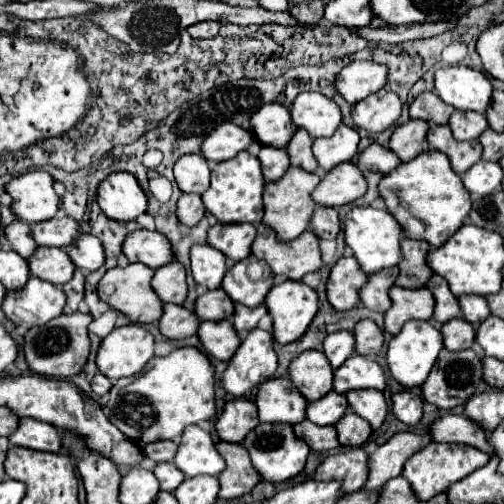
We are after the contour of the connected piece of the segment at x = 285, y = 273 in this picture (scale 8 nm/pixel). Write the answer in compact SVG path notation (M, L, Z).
M263 223L257 225L257 237L253 243L253 255L257 259L267 261L273 275L281 275L285 279L301 279L311 271L321 269L321 253L319 253L319 239L305 231L299 239L291 243L279 243L275 231L265 227Z

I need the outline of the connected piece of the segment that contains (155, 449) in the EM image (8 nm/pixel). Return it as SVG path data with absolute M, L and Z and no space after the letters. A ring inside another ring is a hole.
M155 441L155 443L149 443L149 445L145 445L145 449L143 449L145 457L153 459L155 463L173 461L173 457L175 457L175 451L177 451L177 445L175 445L173 441Z

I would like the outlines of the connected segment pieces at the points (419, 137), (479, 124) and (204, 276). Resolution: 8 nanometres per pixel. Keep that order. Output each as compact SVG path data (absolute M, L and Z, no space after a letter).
M411 119L399 127L395 127L391 139L389 139L389 149L401 159L401 161L411 161L419 153L429 149L429 143L425 139L427 135L427 121Z
M455 111L449 119L449 127L455 135L455 139L477 139L485 127L487 119L483 113L471 113L471 111Z
M209 245L191 247L191 273L197 285L207 289L217 289L227 271L225 255Z

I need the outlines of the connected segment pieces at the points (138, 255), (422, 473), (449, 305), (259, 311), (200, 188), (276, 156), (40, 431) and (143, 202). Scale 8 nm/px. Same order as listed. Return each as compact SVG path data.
M139 229L127 235L123 243L123 253L131 263L143 263L151 269L159 269L167 263L171 263L173 253L167 237L163 237L157 231Z
M429 443L427 447L423 447L421 451L417 451L403 469L403 477L411 483L413 491L419 493L419 499L427 501L443 491L447 491L453 483L461 481L463 477L467 477L469 473L473 473L475 469L487 465L489 455L469 447L469 445L457 445L457 443Z
M433 275L429 281L427 281L427 289L433 293L435 297L435 311L433 311L433 319L437 323L447 323L455 317L461 317L461 311L459 311L459 303L457 303L457 297L449 291L447 287L447 281L439 275Z
M235 303L235 315L233 315L233 327L235 327L235 331L251 331L251 329L255 329L259 319L265 313L267 313L265 305L251 309L251 307Z
M183 155L175 163L175 181L183 193L205 193L209 187L209 169L203 155Z
M261 147L259 161L263 165L263 175L267 181L277 181L289 169L289 155L285 149Z
M21 419L19 427L9 437L11 445L17 447L29 447L29 445L45 445L45 447L31 447L37 451L61 451L61 439L55 425L37 421L37 419Z
M131 173L105 177L97 189L97 203L113 221L133 221L147 209L147 197Z

